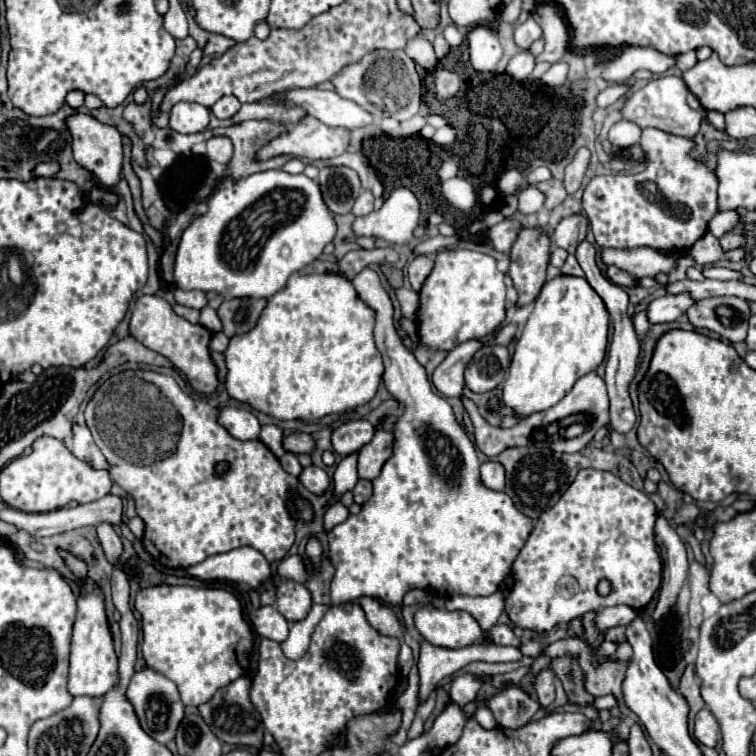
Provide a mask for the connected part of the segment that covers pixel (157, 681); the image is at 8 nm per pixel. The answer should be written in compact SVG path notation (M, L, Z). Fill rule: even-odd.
M145 668L137 674L133 674L125 696L131 702L141 728L153 740L157 740L159 744L167 744L175 738L177 726L183 718L183 702L179 698L179 690L177 690L175 682L171 682L169 678L163 678L163 674L155 674L155 670L151 670L151 668Z

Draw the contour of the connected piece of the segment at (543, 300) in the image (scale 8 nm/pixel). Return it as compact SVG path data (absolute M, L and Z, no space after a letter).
M555 276L535 300L535 308L515 344L509 374L503 382L503 402L517 418L555 406L581 376L597 370L605 358L609 314L603 300L585 278Z

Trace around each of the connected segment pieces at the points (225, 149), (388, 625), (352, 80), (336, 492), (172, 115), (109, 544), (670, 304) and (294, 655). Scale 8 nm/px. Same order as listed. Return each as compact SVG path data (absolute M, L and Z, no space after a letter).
M211 138L207 142L207 156L219 164L227 164L233 154L233 144L229 138Z
M363 596L359 600L365 616L367 616L367 622L383 636L391 636L391 638L403 638L403 630L401 630L401 624L393 612L391 606L383 604L381 600L377 598L367 598Z
M373 50L359 62L343 66L341 72L331 78L331 82L341 98L357 102L379 118L391 116L395 120L407 120L415 116L421 106L421 78L415 70L415 62L403 50Z
M349 454L345 456L337 468L335 468L335 476L333 476L333 500L341 498L347 490L353 490L353 486L357 484L357 454Z
M179 102L169 112L169 128L181 134L203 132L209 124L209 110L195 102Z
M99 524L97 534L99 534L99 540L101 540L101 544L103 544L105 556L107 556L111 562L115 562L117 556L121 554L121 550L123 550L119 536L113 532L111 524Z
M667 294L663 298L653 300L647 306L647 318L651 324L661 324L661 322L673 322L683 314L683 308L691 306L693 298L687 298L687 294L679 294L679 298Z
M313 604L311 612L307 614L305 620L299 620L299 622L293 622L291 628L289 628L289 636L287 640L281 642L281 650L287 658L291 660L297 660L301 658L305 652L307 652L307 646L311 642L311 634L317 626L317 622L321 620L321 616L325 614L327 606L321 606L321 604Z

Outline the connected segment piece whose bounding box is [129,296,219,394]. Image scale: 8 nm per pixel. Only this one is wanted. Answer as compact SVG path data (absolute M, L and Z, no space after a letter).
M141 296L135 300L135 308L131 310L131 320L129 320L129 334L139 340L141 344L145 344L147 348L163 354L165 358L169 358L191 382L191 386L197 392L203 394L211 394L217 390L217 368L211 362L209 356L209 340L211 340L211 332L207 328L203 328L201 324L191 324L185 318L179 318L171 304L159 296Z

